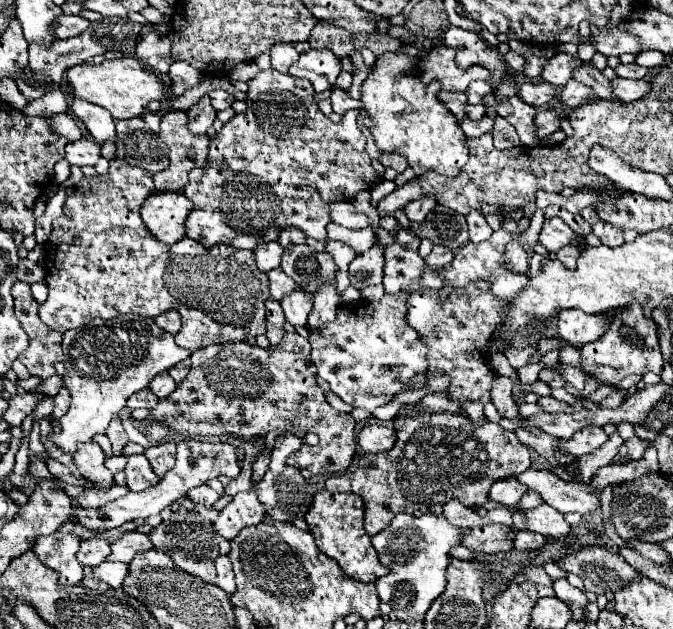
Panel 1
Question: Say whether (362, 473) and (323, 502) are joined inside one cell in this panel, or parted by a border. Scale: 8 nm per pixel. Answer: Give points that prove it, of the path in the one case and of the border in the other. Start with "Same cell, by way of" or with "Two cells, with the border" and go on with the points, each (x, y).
Two cells, with the border (325, 489), (332, 493), (354, 492), (363, 498), (365, 503), (364, 527), (367, 534), (370, 534), (372, 537)

